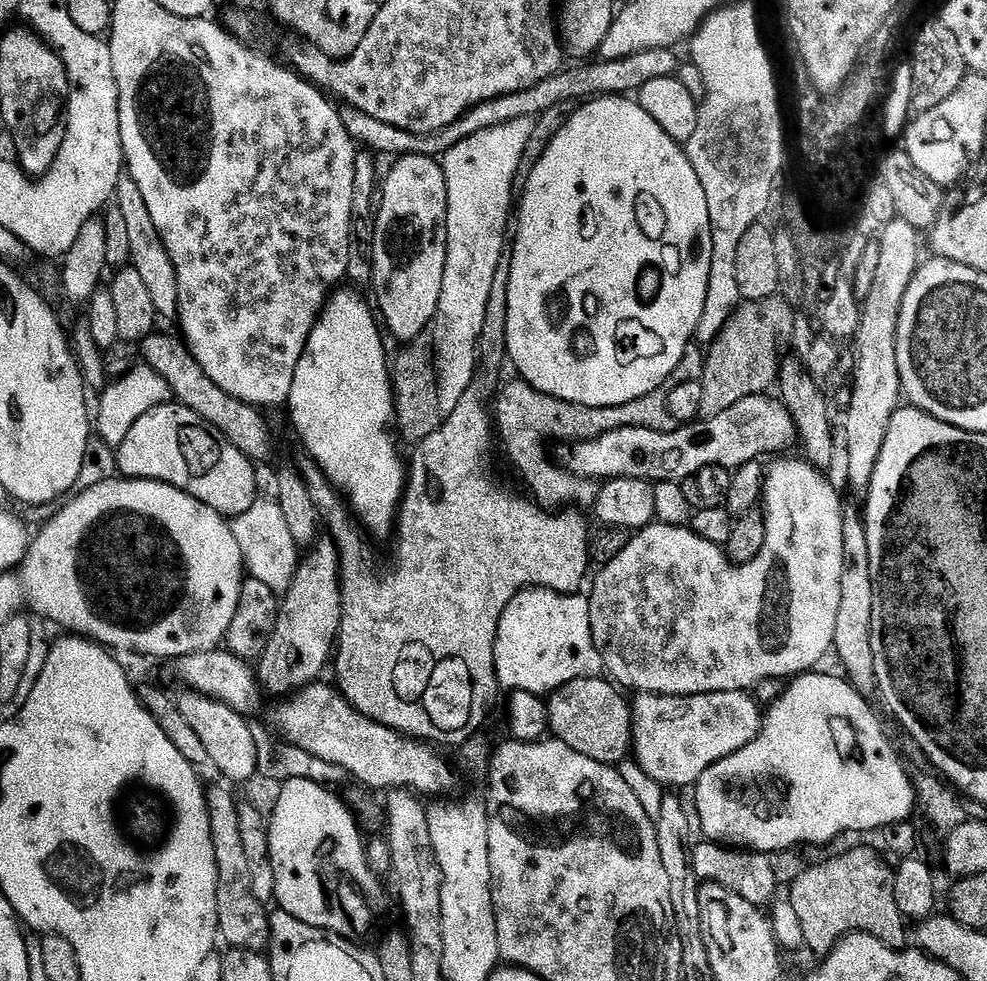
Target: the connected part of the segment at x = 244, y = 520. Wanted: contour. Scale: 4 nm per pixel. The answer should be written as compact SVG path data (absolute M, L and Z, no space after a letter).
M258 498L250 506L250 510L235 517L231 525L234 538L238 538L238 546L242 550L247 575L258 578L258 582L266 582L266 586L270 586L270 590L278 594L287 592L296 573L298 546L290 529L286 527L286 518L280 505L274 500Z

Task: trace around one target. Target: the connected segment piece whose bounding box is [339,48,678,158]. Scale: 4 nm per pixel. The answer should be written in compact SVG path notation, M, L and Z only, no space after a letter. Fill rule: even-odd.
M659 48L658 50L642 50L642 54L630 54L626 58L595 62L596 64L580 62L575 65L577 68L568 66L555 72L550 78L538 82L538 86L514 94L499 96L474 108L469 108L462 114L462 118L458 118L450 126L425 136L398 130L398 126L386 126L386 122L378 122L378 118L370 118L359 112L357 108L344 106L339 109L339 113L346 126L346 134L350 134L352 141L361 149L379 154L381 157L384 155L392 156L391 158L401 156L443 158L451 148L458 146L458 142L470 138L470 134L478 134L478 130L490 130L494 126L502 126L502 122L514 122L518 118L532 120L543 115L552 106L557 106L560 102L567 102L570 99L587 102L601 96L628 96L637 92L642 86L646 86L646 82L650 82L654 78L675 76L678 67L676 54L673 49Z

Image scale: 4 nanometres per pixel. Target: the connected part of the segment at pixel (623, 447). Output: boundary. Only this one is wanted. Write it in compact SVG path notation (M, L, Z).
M765 394L744 398L717 417L700 418L669 432L645 428L612 430L596 440L573 443L563 463L573 476L586 480L607 482L629 476L662 484L691 480L706 466L735 470L754 464L761 459L759 456L768 456L771 452L787 453L784 451L798 440L796 422L790 410L783 400L771 400L770 397Z

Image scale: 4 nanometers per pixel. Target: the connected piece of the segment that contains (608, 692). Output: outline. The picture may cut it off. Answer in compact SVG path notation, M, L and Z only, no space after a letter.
M600 676L566 682L546 700L551 735L594 762L619 766L632 752L632 706L623 695L611 679Z

